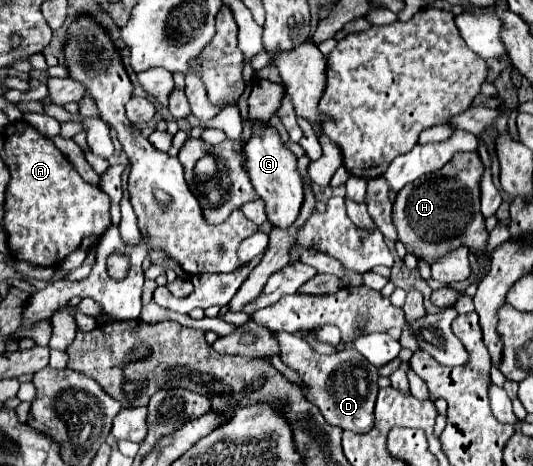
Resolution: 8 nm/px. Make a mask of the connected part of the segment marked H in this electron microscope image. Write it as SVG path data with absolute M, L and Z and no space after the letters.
M450 161L440 173L444 179L436 183L404 187L398 193L392 217L400 241L410 253L426 263L432 263L462 245L466 245L472 255L484 257L488 247L488 231L480 213L480 177L484 173L484 165L480 161Z

